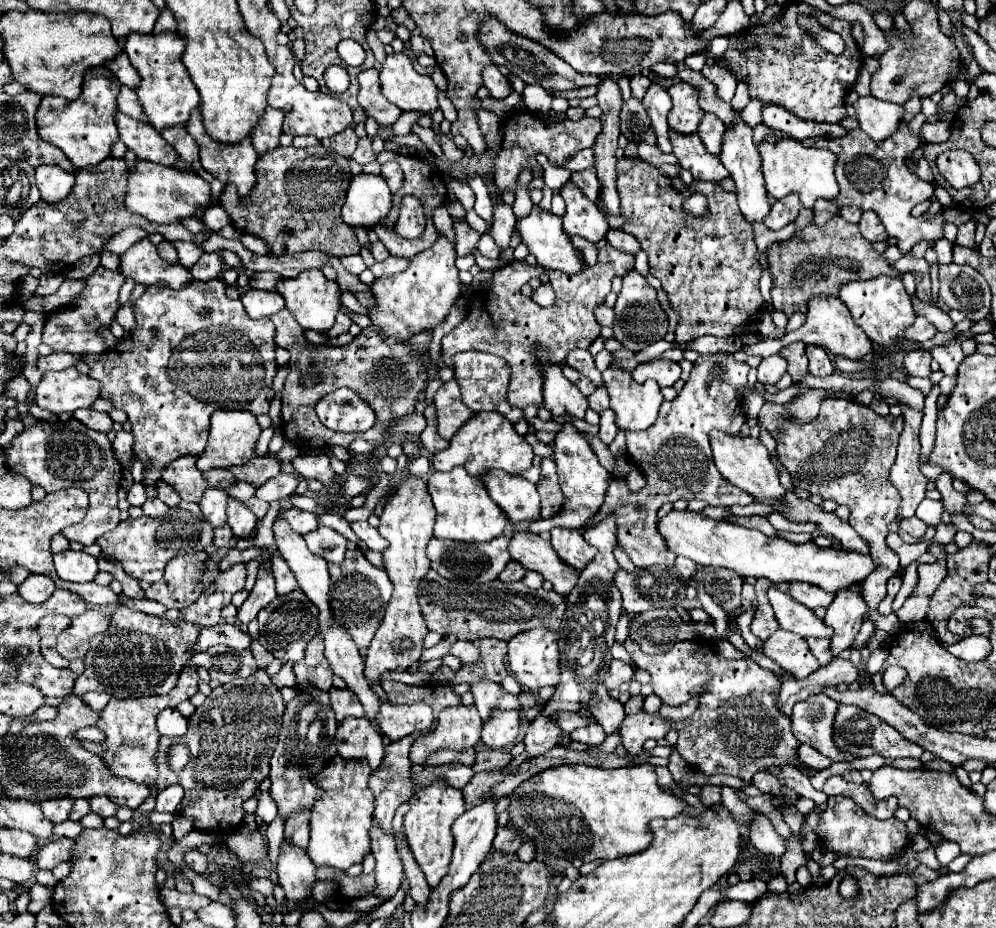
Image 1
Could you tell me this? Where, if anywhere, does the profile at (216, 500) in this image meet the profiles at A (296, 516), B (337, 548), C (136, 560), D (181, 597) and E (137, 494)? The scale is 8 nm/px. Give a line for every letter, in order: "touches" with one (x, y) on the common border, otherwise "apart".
A: apart
B: apart
C: touches (204, 517)
D: apart
E: apart

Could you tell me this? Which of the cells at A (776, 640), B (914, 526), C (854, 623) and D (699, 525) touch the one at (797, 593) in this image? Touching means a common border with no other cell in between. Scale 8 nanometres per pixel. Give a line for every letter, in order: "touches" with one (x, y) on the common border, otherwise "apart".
A: apart
B: apart
C: touches (832, 601)
D: touches (814, 586)

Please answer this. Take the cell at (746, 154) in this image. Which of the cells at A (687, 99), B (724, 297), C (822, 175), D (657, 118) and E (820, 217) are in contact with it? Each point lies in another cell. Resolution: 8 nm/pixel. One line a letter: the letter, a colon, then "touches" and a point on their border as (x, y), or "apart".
A: apart
B: touches (740, 211)
C: touches (761, 170)
D: apart
E: apart

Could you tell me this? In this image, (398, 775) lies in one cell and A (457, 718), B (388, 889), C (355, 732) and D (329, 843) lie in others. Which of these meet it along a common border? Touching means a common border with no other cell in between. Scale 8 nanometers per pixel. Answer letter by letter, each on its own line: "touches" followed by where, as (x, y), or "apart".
A: touches (409, 750)
B: touches (381, 828)
C: touches (383, 758)
D: touches (372, 794)

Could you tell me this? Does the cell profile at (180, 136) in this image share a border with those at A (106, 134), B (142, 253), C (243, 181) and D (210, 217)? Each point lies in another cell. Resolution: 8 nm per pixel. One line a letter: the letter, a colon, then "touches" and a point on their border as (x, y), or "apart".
A: apart
B: apart
C: touches (195, 143)
D: apart

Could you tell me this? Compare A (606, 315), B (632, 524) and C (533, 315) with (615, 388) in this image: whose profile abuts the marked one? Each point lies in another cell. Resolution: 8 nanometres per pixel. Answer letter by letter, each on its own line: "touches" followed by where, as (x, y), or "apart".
A: apart
B: touches (651, 424)
C: apart

